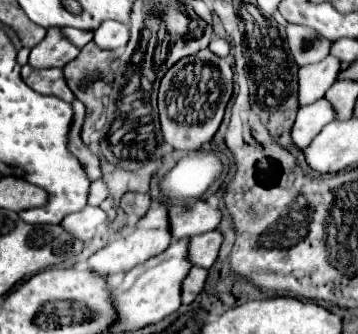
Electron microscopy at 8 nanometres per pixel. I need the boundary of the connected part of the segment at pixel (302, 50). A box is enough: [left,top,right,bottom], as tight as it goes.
[287,26,331,66]

